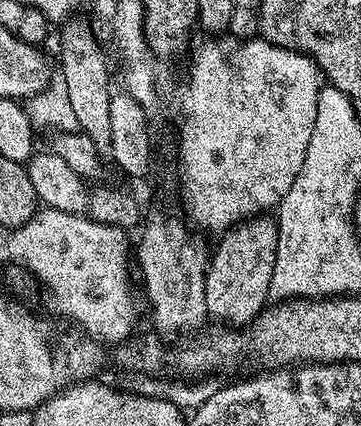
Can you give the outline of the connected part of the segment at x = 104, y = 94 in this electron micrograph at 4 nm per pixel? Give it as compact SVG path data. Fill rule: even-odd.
M71 19L62 26L59 33L59 69L65 91L69 95L69 107L74 124L97 147L100 157L111 156L111 136L109 135L109 103L113 96L111 73L107 70L107 57L104 46L91 27L90 20Z

